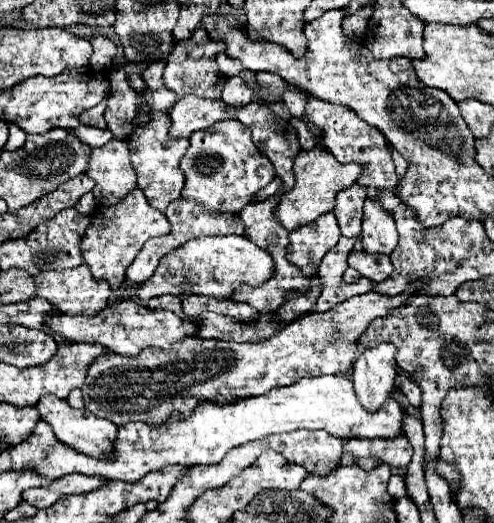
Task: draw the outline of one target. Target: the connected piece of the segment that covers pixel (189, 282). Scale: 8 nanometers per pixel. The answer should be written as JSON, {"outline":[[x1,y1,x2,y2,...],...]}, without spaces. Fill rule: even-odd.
{"outline":[[207,236,187,242,161,258,153,276,137,288,139,300,149,300,163,294,173,294,179,298,201,294,227,300,241,286,261,286,275,274,273,258,269,252,247,240,245,236]]}

